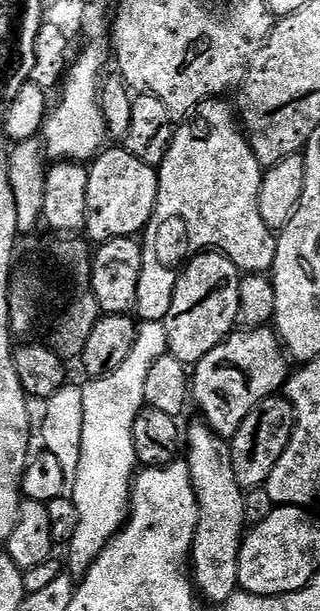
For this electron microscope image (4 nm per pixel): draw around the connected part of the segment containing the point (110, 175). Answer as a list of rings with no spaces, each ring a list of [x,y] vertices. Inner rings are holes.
[[[107,147],[90,162],[87,174],[89,187],[85,191],[85,233],[88,233],[95,243],[142,234],[151,221],[157,203],[159,175],[156,166],[141,163],[141,159],[137,159],[126,147]]]

